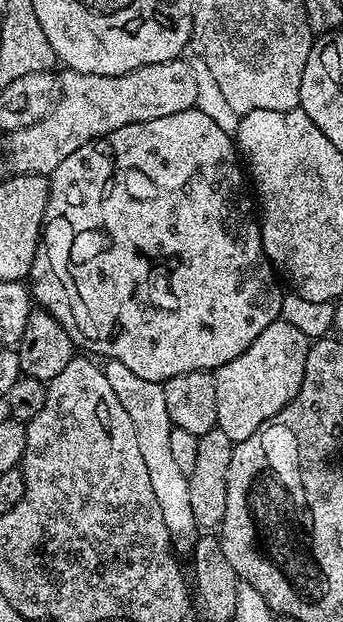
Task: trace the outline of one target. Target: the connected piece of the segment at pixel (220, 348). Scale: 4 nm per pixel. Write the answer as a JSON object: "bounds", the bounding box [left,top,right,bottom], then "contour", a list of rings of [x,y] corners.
{"bounds":[30,106,281,382],"contour":[[[194,106],[166,118],[127,124],[74,150],[74,154],[70,154],[70,158],[66,158],[66,162],[62,162],[62,166],[55,168],[48,176],[44,225],[40,228],[40,244],[36,247],[30,273],[31,299],[58,320],[62,330],[70,334],[77,349],[85,348],[88,351],[85,353],[96,358],[122,362],[122,366],[138,374],[138,378],[163,382],[178,374],[212,372],[221,368],[245,352],[254,338],[266,330],[266,326],[281,319],[281,281],[272,265],[266,262],[260,237],[260,221],[254,211],[249,185],[248,188],[244,185],[244,176],[246,180],[246,172],[238,159],[233,137]]]}

